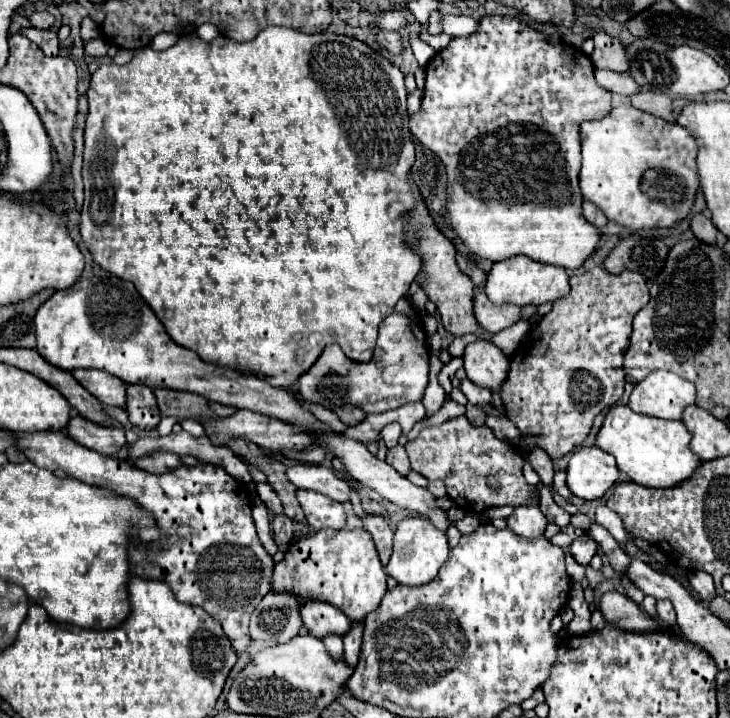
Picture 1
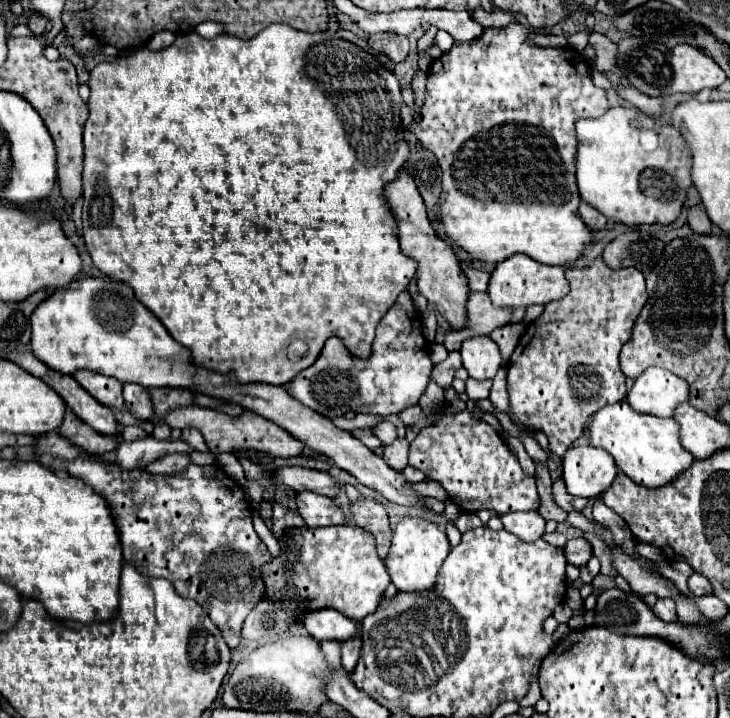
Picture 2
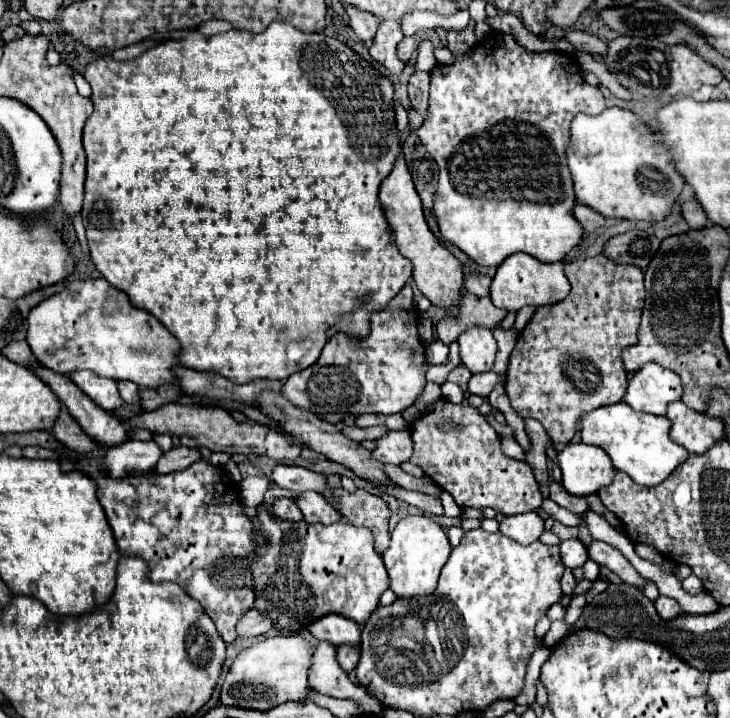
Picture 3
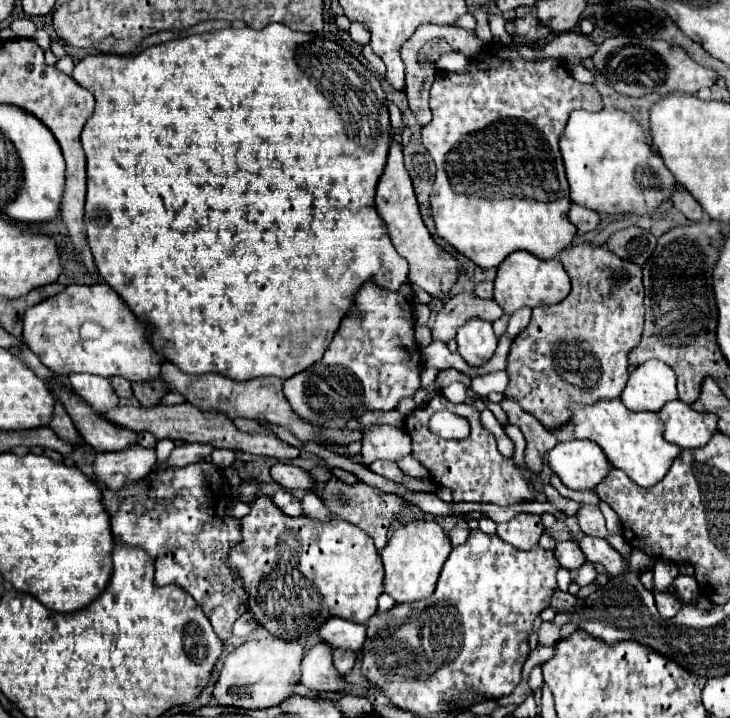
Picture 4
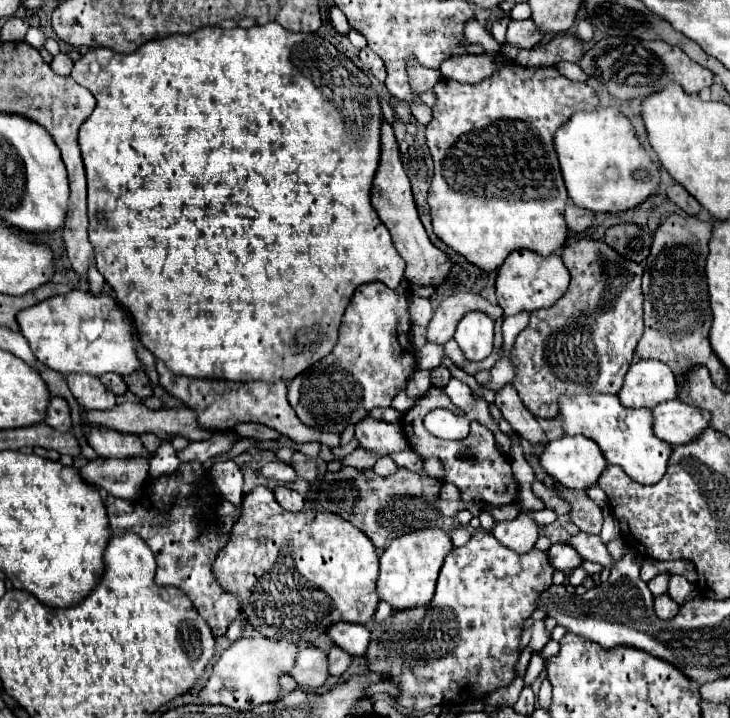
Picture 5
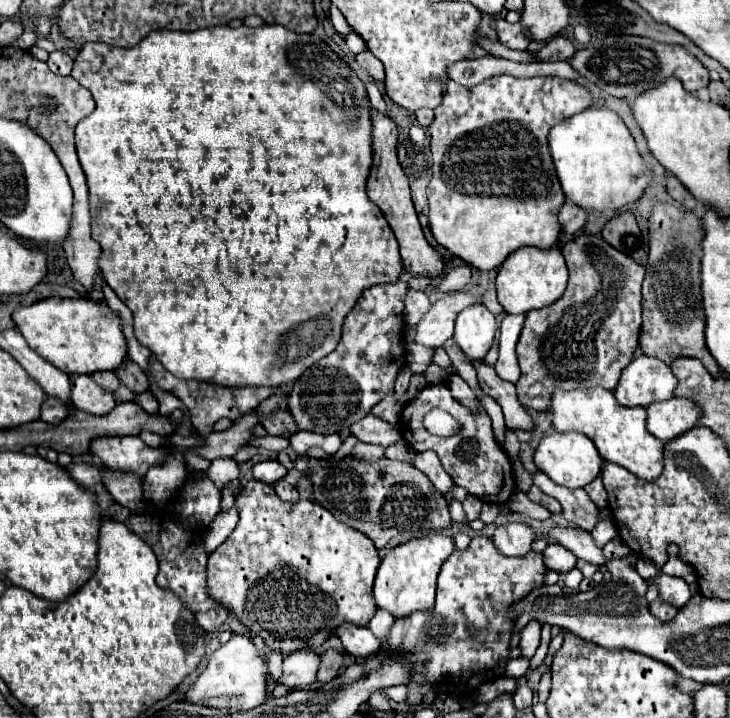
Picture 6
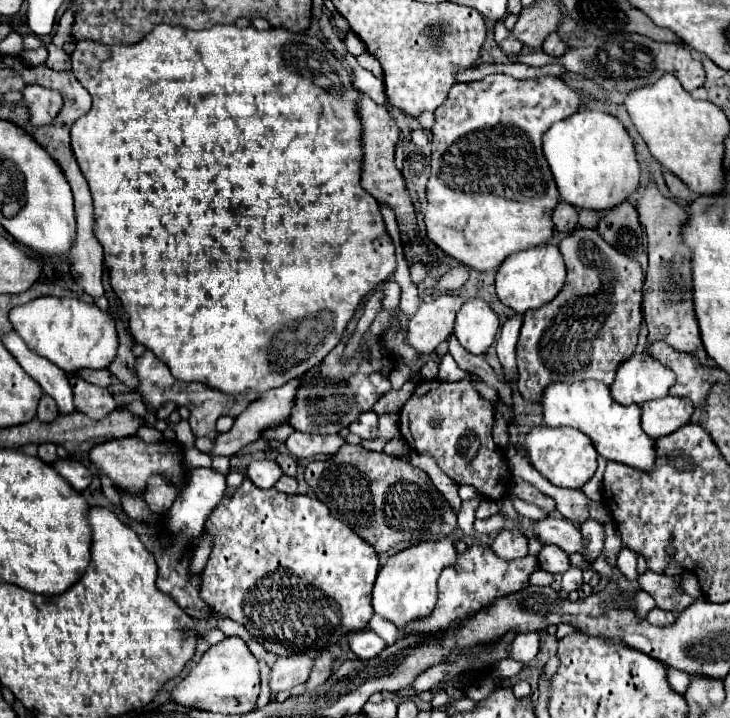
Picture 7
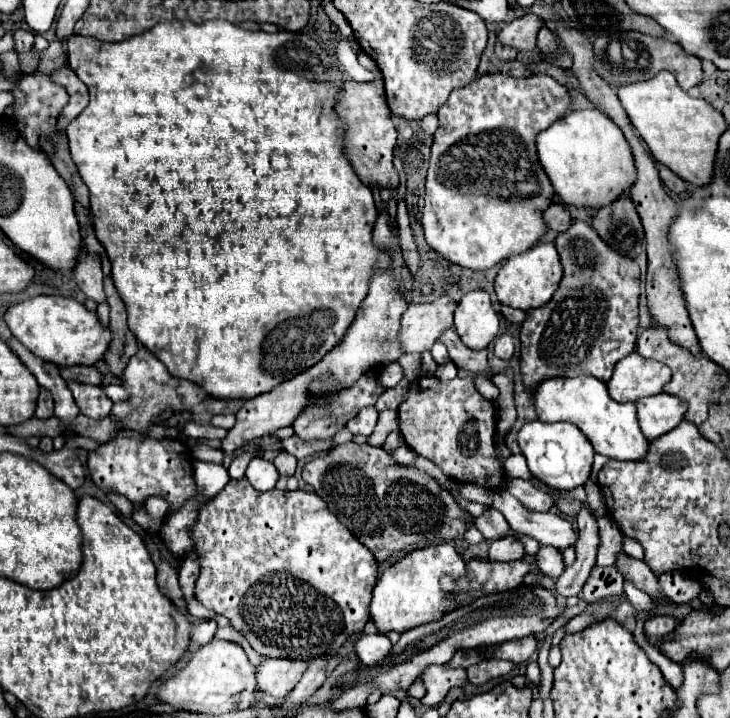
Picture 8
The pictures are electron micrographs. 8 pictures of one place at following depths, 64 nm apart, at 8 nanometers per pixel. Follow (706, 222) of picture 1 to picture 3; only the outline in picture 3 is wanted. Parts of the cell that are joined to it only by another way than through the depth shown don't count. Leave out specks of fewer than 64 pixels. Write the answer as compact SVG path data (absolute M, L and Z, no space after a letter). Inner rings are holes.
M696 200L682 202L682 216L690 228L704 228L706 226L706 212Z

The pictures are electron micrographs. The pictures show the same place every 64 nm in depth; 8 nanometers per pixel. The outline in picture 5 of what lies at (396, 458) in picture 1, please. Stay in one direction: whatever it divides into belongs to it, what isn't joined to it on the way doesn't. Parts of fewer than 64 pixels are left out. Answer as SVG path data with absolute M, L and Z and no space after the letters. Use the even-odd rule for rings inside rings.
M366 416L362 418L362 422L354 426L354 430L360 446L372 452L380 452L382 456L404 450L408 446L408 440L400 424L390 424L390 422Z

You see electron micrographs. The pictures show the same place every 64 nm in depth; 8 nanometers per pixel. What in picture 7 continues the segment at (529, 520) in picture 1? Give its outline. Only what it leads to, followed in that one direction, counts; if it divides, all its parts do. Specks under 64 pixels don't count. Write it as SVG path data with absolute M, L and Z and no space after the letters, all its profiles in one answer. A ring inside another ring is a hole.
M518 528L502 530L492 542L492 552L502 560L514 560L514 558L522 558L528 554L526 544L528 544L528 538L524 536L522 530Z

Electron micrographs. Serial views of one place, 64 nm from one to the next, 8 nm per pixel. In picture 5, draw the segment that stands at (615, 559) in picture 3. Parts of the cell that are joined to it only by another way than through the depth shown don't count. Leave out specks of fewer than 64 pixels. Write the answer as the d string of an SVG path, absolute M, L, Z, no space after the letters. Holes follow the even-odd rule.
M578 532L578 534L572 534L572 536L568 538L568 544L574 546L574 550L582 556L582 560L590 560L590 562L602 564L602 566L606 566L606 568L610 568L610 566L614 564L614 560L610 558L606 546L600 542L598 536Z

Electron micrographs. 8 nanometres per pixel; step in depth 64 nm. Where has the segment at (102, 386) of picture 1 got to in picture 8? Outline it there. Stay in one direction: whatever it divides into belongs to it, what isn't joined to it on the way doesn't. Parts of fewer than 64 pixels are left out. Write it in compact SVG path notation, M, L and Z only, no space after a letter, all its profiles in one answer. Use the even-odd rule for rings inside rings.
M68 382L68 388L74 394L74 400L80 408L82 414L88 418L100 420L110 414L112 400L102 392L100 386L90 386L90 384L78 384L78 382Z

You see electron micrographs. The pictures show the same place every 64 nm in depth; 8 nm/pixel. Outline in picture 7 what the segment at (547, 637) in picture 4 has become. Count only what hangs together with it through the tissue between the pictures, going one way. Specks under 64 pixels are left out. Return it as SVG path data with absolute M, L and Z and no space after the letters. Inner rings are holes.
M528 632L528 634L518 634L510 646L508 656L512 660L518 660L522 664L528 664L536 654L538 654L538 642L540 636L538 632Z

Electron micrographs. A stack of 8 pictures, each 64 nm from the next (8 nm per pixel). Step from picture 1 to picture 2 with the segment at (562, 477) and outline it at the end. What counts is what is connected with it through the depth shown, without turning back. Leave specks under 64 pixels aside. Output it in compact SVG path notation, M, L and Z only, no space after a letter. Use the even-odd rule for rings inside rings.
M562 477L558 478L552 485L553 498L558 506L566 512L582 512L584 506L588 504L588 498L576 498L566 491Z

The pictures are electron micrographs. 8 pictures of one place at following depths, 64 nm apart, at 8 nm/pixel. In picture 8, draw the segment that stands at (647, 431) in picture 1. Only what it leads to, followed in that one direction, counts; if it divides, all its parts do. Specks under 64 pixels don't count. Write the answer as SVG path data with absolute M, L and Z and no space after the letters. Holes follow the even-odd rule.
M580 374L578 378L546 378L534 390L534 408L542 422L572 422L590 440L598 454L614 460L640 460L646 456L648 440L644 438L634 402L614 402L602 380Z

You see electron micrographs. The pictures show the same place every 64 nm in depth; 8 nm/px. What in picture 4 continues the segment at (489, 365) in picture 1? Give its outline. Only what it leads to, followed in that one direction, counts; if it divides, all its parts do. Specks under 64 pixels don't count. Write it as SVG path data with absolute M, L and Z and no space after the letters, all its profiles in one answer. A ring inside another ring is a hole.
M482 318L468 320L456 334L458 352L470 366L482 366L496 350L492 324Z

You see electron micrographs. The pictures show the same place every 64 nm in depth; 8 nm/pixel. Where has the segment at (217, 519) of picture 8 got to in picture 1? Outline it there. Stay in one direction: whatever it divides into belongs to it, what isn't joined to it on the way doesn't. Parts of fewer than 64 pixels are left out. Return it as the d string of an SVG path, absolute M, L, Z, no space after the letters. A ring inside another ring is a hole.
M364 528L318 530L290 542L282 562L272 570L272 590L294 594L298 600L332 602L352 622L362 622L386 594L388 574L378 558L372 536Z

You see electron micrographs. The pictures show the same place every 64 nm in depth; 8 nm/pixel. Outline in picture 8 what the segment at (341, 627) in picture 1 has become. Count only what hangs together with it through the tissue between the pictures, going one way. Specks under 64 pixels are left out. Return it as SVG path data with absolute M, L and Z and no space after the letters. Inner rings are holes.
M374 634L374 636L362 636L356 642L354 650L366 666L376 666L378 662L384 662L388 658L388 654L392 652L392 644L386 636Z

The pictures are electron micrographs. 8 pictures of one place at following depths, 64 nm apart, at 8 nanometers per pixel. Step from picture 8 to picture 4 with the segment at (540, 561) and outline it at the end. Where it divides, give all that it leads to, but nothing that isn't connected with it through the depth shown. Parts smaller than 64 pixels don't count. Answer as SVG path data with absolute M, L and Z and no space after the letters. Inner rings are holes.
M574 540L558 542L556 548L554 548L554 556L558 558L558 564L562 568L566 568L566 570L576 570L576 568L580 568L586 562L582 550L576 546Z

